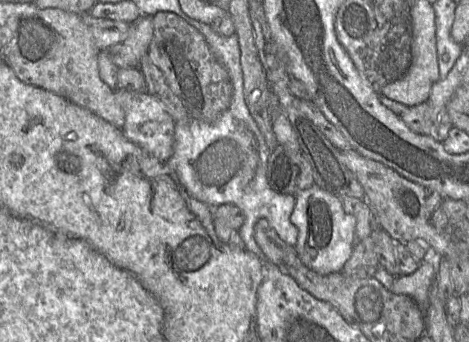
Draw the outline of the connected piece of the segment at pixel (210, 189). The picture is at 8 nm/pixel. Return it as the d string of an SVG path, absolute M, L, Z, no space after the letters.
M186 16L186 21L205 38L217 60L225 67L233 85L231 104L226 112L213 123L191 119L187 124L176 124L173 154L166 164L176 172L188 194L215 208L223 204L239 207L245 221L238 233L246 245L261 261L267 258L255 239L256 222L265 218L281 240L295 246L299 231L290 217L296 204L294 195L274 191L267 180L268 157L271 153L262 133L250 114L244 96L244 80L241 68L238 36L225 37L213 31L211 25Z

